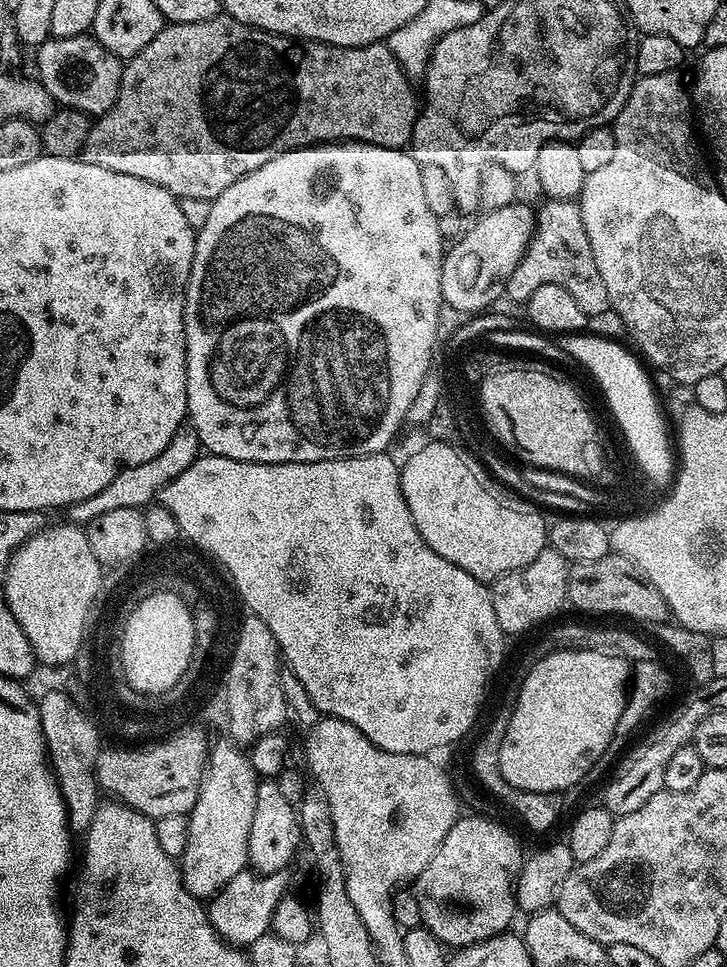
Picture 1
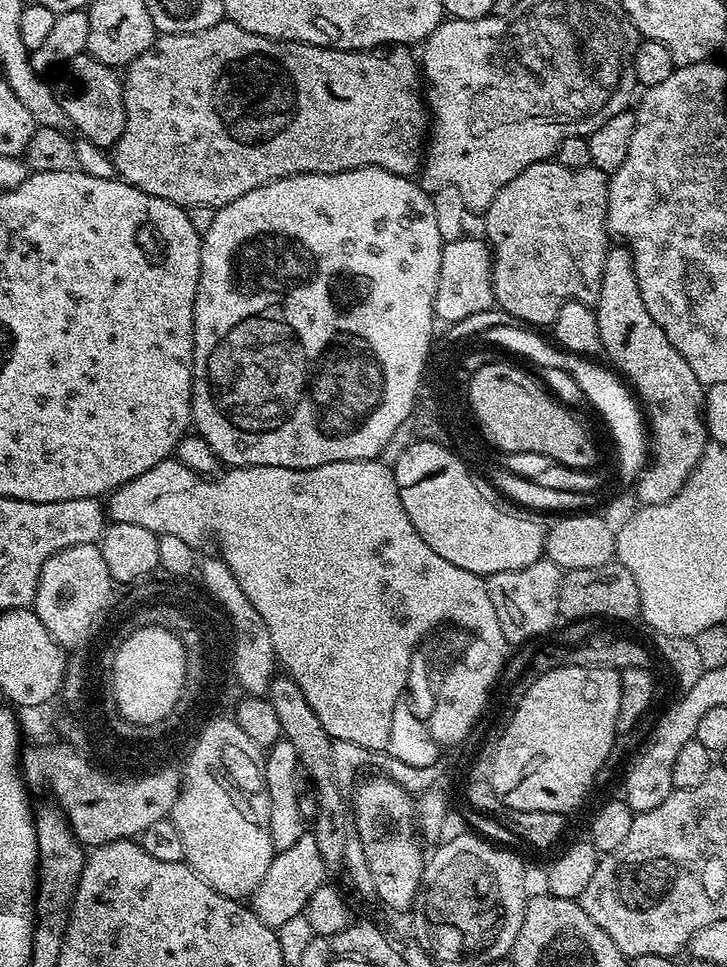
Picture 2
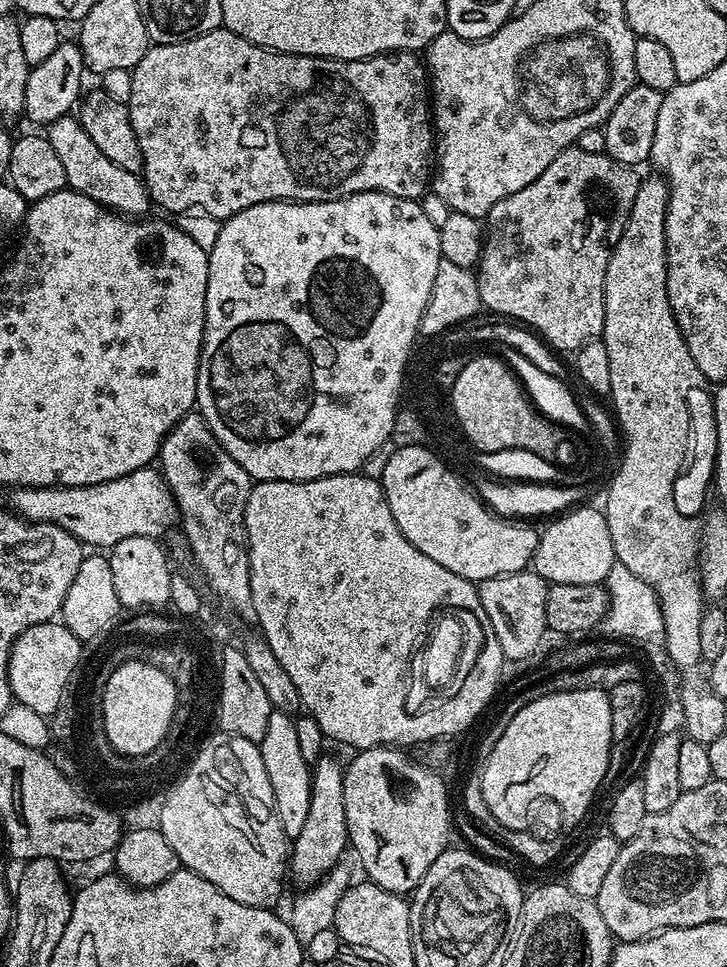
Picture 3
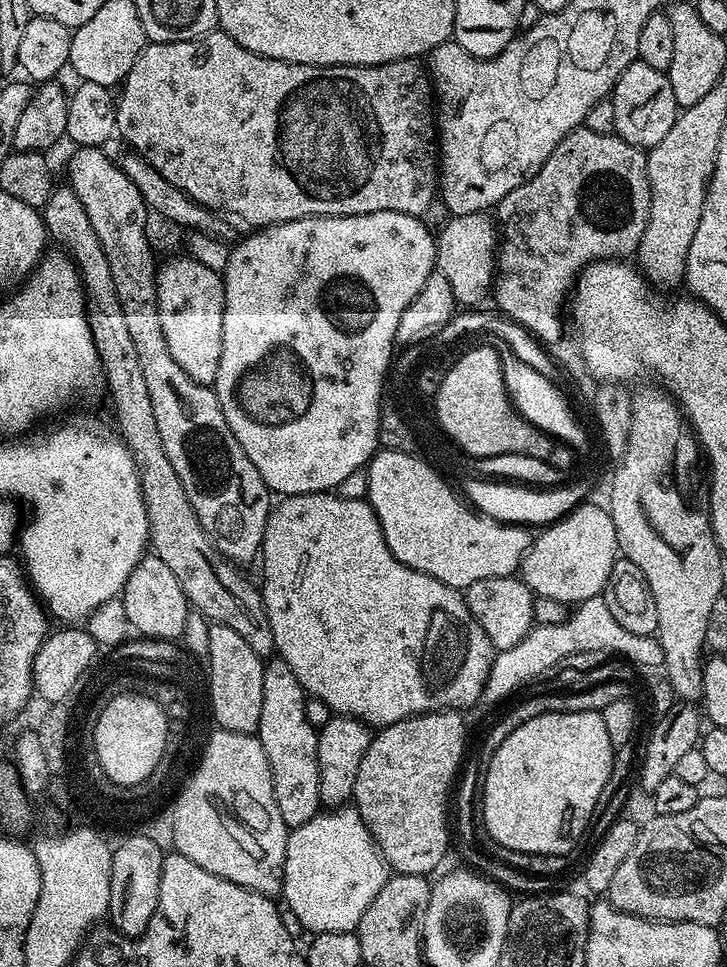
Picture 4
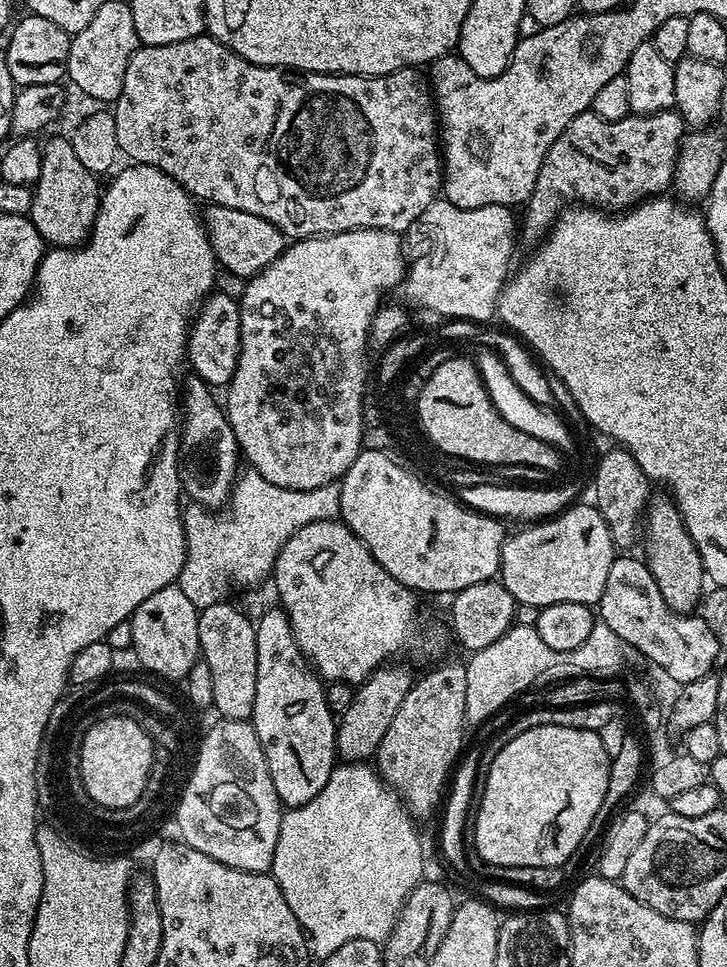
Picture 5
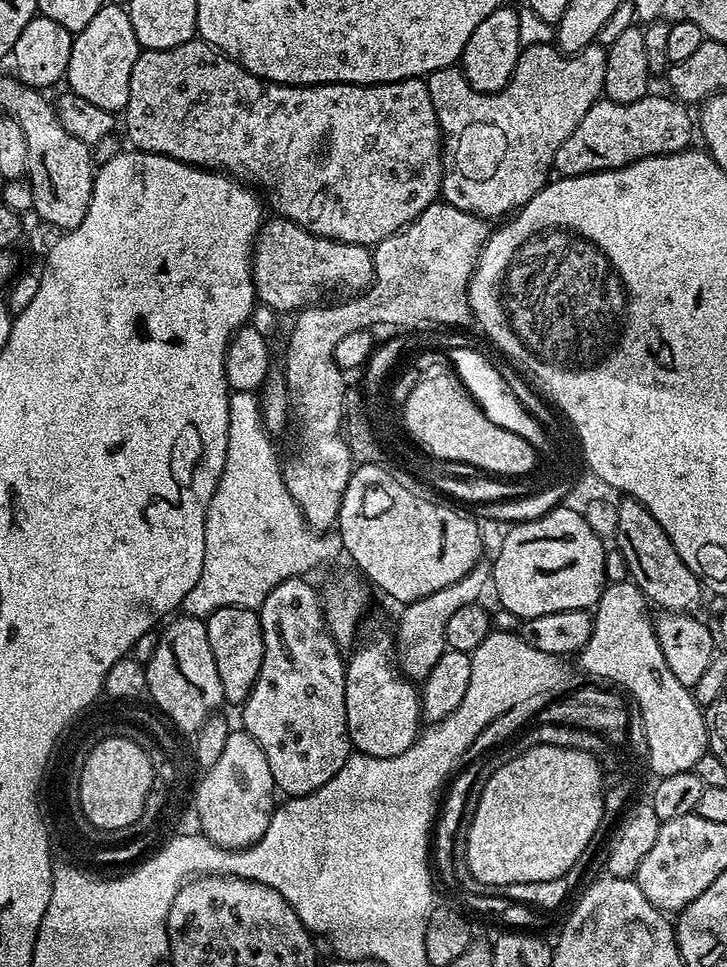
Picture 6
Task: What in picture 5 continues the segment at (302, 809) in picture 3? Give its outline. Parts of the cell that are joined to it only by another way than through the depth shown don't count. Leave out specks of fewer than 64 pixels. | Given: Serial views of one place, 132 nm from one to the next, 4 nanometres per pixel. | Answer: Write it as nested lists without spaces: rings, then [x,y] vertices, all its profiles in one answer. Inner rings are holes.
[[[273,606],[269,612],[264,612],[255,621],[256,626],[256,649],[258,650],[258,686],[254,686],[254,710],[252,711],[251,726],[258,734],[258,742],[262,746],[262,754],[266,754],[266,766],[270,770],[270,782],[274,782],[274,790],[278,794],[281,805],[285,809],[301,808],[306,802],[310,802],[310,798],[314,798],[326,786],[326,782],[330,778],[333,768],[338,763],[336,754],[336,726],[338,723],[337,717],[332,712],[327,704],[327,694],[325,692],[325,681],[321,680],[316,669],[308,663],[308,659],[302,654],[302,650],[298,646],[298,642],[292,633],[292,627],[288,621],[287,614],[283,608]]]

